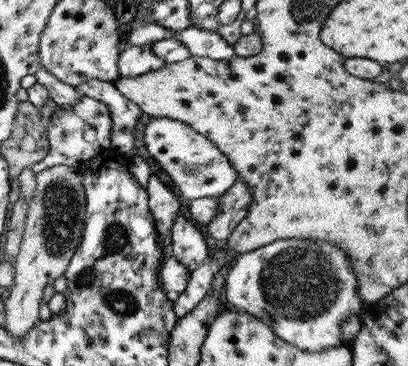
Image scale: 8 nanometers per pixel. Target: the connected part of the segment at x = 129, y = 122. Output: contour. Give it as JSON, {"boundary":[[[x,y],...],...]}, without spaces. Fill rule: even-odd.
{"boundary":[[[93,79],[79,82],[75,90],[80,96],[93,98],[107,108],[109,118],[111,118],[110,147],[125,159],[135,155],[135,152],[139,150],[135,144],[137,142],[135,126],[142,113],[139,106],[122,96],[110,81]]]}

